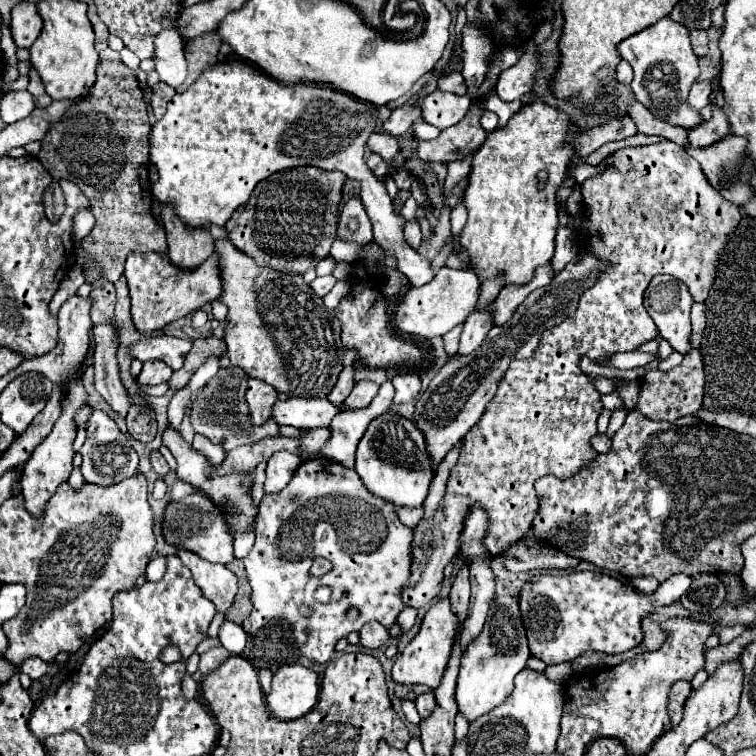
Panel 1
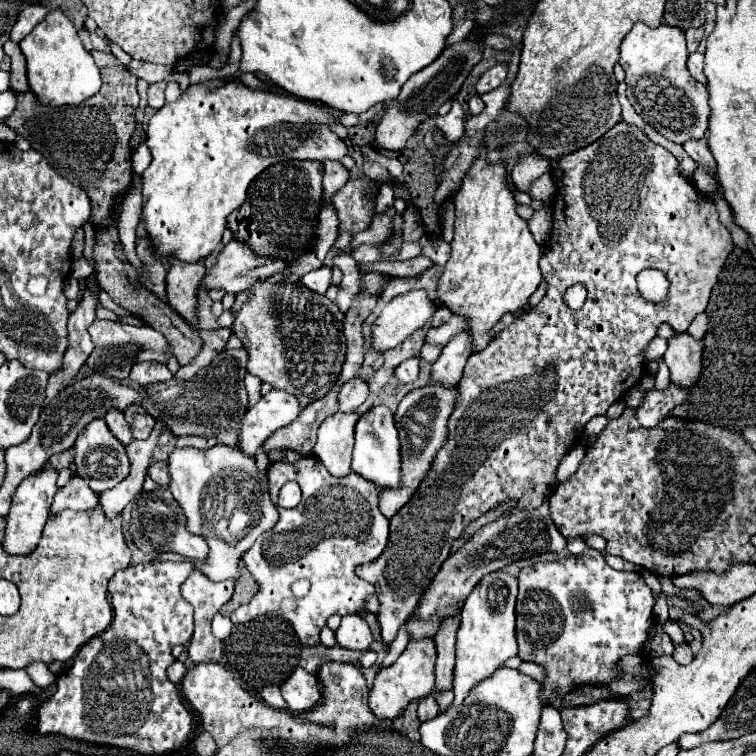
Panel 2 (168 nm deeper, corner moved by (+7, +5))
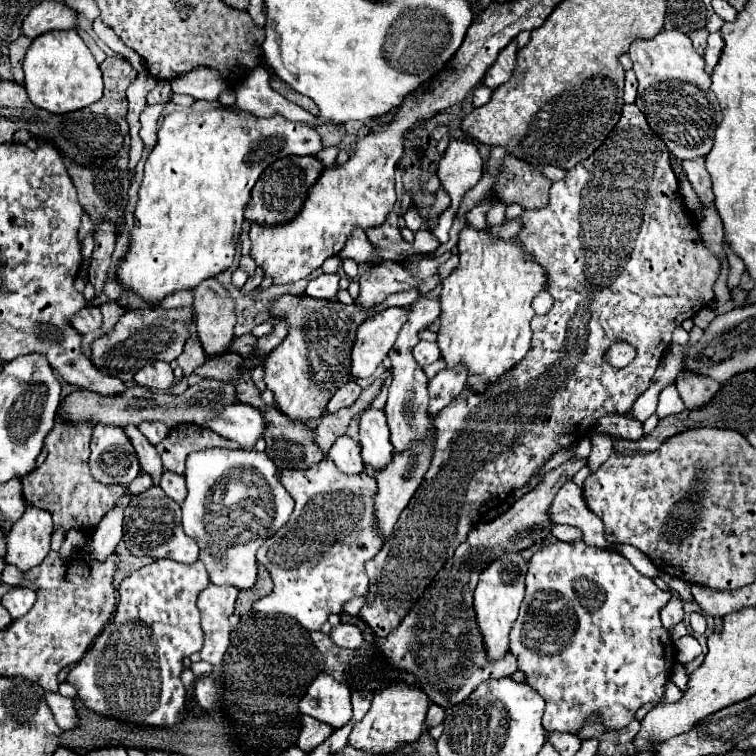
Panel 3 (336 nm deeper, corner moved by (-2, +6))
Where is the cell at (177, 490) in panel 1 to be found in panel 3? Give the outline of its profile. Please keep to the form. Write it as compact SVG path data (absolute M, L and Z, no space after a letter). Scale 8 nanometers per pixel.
M56 419L54 429L46 437L48 457L46 461L32 471L28 477L22 479L24 499L36 507L48 509L54 519L54 529L62 527L64 531L78 525L80 529L96 527L98 521L104 517L108 509L116 505L116 499L130 489L130 493L138 495L152 487L152 479L148 475L138 475L128 487L108 487L92 479L88 471L88 455L90 455L90 439L92 439L92 425L68 425Z

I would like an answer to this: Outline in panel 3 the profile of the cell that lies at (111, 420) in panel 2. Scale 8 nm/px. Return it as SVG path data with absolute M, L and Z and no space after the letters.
M126 425L124 431L126 431L130 443L132 443L134 449L136 449L140 467L142 467L146 473L150 473L152 479L154 479L154 485L158 485L164 467L162 467L162 461L160 461L160 457L158 457L158 453L156 453L154 445L152 445L150 441L146 441L144 435L142 435L134 425Z

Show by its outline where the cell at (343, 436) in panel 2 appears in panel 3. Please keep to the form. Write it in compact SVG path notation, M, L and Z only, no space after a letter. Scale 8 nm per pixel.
M348 433L340 435L334 441L332 449L328 451L328 457L336 463L336 467L342 473L360 473L360 471L364 471L364 463L360 459L360 445Z

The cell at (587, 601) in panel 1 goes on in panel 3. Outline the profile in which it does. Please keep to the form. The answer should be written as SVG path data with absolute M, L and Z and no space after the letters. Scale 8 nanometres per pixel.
M560 541L534 553L526 573L526 597L510 631L510 651L526 673L526 683L546 701L546 731L576 733L594 713L608 729L622 729L642 705L660 701L674 665L670 633L662 627L658 615L668 599L670 591L658 589L652 579L640 575L620 553L586 547L584 541Z

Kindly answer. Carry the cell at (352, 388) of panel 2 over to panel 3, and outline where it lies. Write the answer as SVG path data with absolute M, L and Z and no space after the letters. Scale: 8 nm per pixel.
M350 379L350 381L348 381L344 387L340 387L340 389L336 391L336 395L330 399L326 411L336 413L336 411L342 409L342 407L352 407L352 405L356 403L356 399L358 399L360 393L362 393L362 387L360 387L354 379Z

